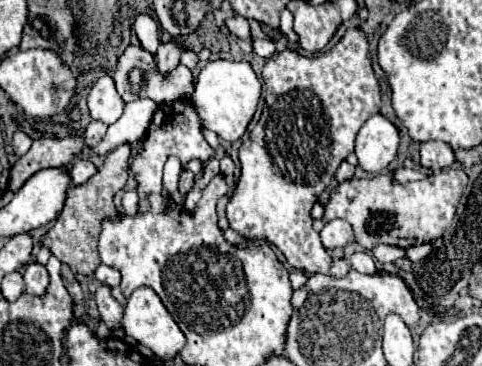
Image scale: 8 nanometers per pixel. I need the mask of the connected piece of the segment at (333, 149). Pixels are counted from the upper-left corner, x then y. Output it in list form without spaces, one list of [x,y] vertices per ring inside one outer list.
[[[351,29],[329,53],[311,57],[289,49],[275,53],[267,59],[261,75],[265,83],[265,107],[259,125],[255,125],[239,149],[241,177],[227,205],[227,219],[231,229],[247,239],[265,239],[273,243],[285,255],[291,267],[305,273],[329,273],[333,277],[343,277],[351,267],[359,273],[375,273],[377,269],[369,253],[355,253],[349,259],[331,259],[321,245],[319,233],[311,227],[313,219],[309,215],[317,195],[331,183],[341,161],[353,153],[355,137],[361,125],[371,115],[379,113],[379,107],[383,105],[365,35],[359,29]]]

